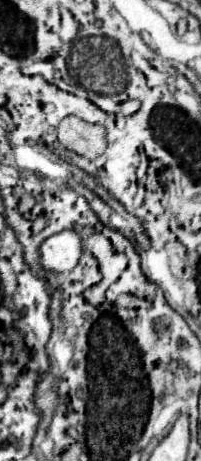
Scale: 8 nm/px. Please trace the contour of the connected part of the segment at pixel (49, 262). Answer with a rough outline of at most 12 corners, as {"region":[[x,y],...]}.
{"region":[[74,231],[40,245],[42,269],[64,275],[82,255]]}

